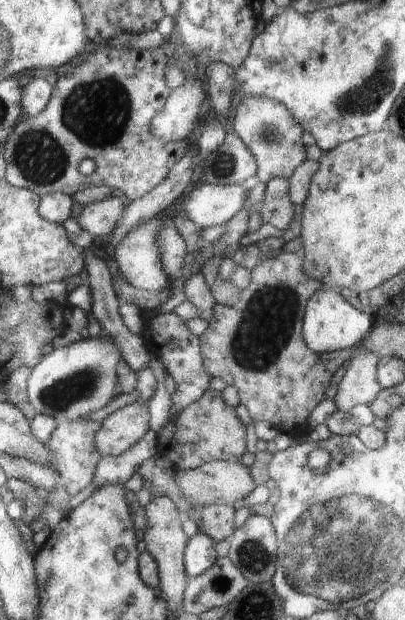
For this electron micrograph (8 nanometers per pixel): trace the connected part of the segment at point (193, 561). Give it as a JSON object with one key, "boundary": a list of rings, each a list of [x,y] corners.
{"boundary":[[[198,531],[188,539],[184,549],[184,568],[189,578],[205,573],[218,557],[215,544],[211,536]]]}

